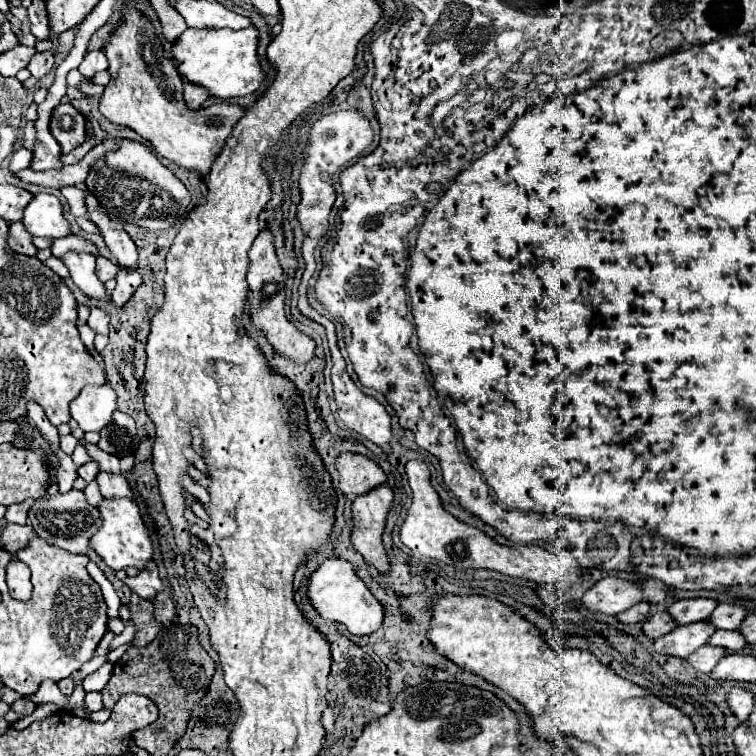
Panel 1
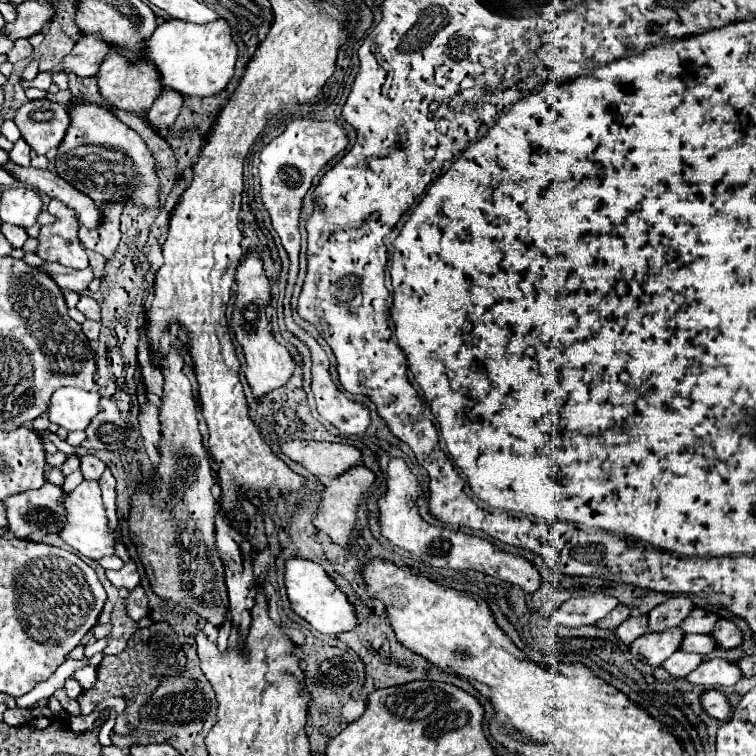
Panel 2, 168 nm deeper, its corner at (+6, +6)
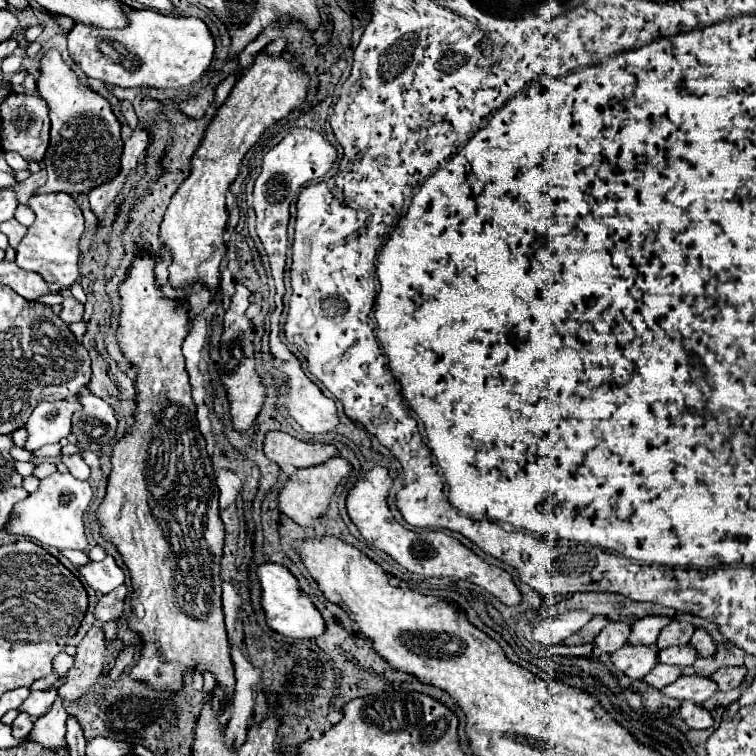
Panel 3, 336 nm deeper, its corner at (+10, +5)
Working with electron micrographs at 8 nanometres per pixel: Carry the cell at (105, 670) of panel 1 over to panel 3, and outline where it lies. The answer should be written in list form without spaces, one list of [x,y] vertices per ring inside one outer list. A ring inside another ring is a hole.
[[[56,698],[50,712],[36,720],[34,730],[32,730],[34,742],[44,744],[46,748],[64,746],[66,744],[66,718],[68,718],[68,712],[64,708],[64,700]]]

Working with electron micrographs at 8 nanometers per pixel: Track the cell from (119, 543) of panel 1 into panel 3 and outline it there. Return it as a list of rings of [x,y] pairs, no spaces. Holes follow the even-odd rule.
[[[54,472],[52,476],[44,478],[40,488],[30,494],[26,500],[16,504],[14,518],[8,524],[8,532],[28,536],[30,540],[42,546],[54,546],[60,550],[88,550],[88,536],[84,528],[84,514],[92,502],[92,488],[90,482],[76,480],[70,472],[60,474]]]

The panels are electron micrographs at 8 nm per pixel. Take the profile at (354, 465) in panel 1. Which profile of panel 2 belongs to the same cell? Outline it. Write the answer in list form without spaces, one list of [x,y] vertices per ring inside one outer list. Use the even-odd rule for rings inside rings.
[[[294,439],[280,443],[280,449],[288,459],[304,465],[320,481],[334,479],[336,475],[340,475],[340,471],[348,471],[348,467],[358,465],[362,459],[356,447],[344,443]]]

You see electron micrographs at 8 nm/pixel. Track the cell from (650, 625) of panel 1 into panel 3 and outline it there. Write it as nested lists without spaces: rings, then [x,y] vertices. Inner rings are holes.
[[[610,622],[594,640],[596,646],[600,646],[600,650],[604,652],[616,652],[616,648],[622,648],[624,644],[628,644],[628,636],[630,636],[630,624],[626,622]]]

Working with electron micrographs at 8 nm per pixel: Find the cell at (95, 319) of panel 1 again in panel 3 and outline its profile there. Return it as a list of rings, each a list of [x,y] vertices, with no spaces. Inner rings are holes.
[[[66,296],[64,302],[62,302],[64,310],[60,314],[60,318],[66,322],[66,324],[72,324],[72,322],[80,322],[84,318],[84,304],[78,302],[74,296]]]

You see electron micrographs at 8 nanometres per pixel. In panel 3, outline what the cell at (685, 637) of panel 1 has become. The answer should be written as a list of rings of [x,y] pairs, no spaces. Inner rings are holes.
[[[626,644],[624,648],[620,648],[612,654],[612,662],[626,676],[638,680],[638,678],[644,678],[658,664],[656,662],[656,652],[658,652],[656,646]]]

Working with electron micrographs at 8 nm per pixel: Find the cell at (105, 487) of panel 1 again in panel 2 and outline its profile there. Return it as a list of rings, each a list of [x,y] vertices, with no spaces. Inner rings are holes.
[[[92,453],[80,457],[80,471],[82,471],[84,479],[88,479],[88,481],[92,481],[92,479],[100,479],[104,467],[106,467],[106,465],[104,465],[96,455],[92,455]]]

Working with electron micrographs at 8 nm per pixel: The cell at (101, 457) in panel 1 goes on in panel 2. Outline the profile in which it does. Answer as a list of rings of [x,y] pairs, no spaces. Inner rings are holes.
[[[42,431],[42,433],[38,433],[38,435],[44,435],[44,437],[48,437],[62,453],[66,453],[66,455],[82,455],[84,453],[84,449],[82,447],[72,447],[72,445],[68,445],[64,439],[60,439],[58,435],[54,435],[54,433],[48,433],[48,431]]]

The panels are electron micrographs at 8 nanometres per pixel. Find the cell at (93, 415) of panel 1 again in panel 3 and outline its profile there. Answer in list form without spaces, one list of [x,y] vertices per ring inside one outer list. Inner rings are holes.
[[[78,398],[40,402],[26,422],[26,430],[28,430],[26,450],[36,450],[44,444],[60,442],[62,438],[66,438],[72,428],[74,412],[80,412]]]

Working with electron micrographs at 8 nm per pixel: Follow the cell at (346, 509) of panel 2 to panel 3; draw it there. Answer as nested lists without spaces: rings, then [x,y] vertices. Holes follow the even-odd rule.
[[[340,456],[330,458],[328,462],[324,462],[324,464],[320,464],[320,466],[312,466],[312,468],[302,468],[302,470],[298,470],[298,472],[292,476],[292,480],[284,486],[282,494],[280,494],[280,510],[282,510],[288,518],[292,518],[296,524],[300,524],[300,526],[310,526],[312,522],[316,522],[316,520],[320,520],[320,518],[326,516],[336,486],[338,486],[350,472],[352,472],[350,462],[346,462],[346,460],[340,458]]]

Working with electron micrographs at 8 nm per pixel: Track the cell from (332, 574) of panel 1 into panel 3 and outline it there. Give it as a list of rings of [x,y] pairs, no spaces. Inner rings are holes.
[[[262,564],[258,568],[258,578],[262,584],[262,606],[266,610],[266,620],[268,626],[274,628],[276,632],[288,636],[288,638],[318,638],[326,632],[326,622],[310,596],[306,596],[300,588],[300,582],[296,576],[282,564]]]

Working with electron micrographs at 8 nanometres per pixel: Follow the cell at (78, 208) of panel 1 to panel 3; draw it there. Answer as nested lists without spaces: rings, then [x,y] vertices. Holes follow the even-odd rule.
[[[62,192],[36,194],[30,198],[28,206],[34,210],[36,222],[28,228],[26,236],[22,238],[22,242],[16,248],[16,264],[24,270],[40,272],[42,278],[48,284],[52,284],[54,290],[66,290],[80,276],[78,242],[80,242],[80,236],[84,232],[84,216],[82,216],[78,204]]]

